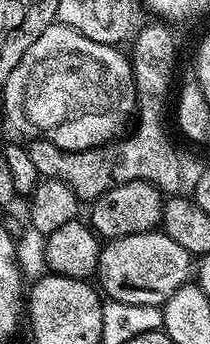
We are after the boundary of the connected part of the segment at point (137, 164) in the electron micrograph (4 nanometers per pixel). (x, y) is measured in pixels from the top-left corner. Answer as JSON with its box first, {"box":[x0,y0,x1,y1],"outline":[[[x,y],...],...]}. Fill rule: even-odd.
{"box":[27,19,184,203],"outline":[[[156,19],[153,25],[141,24],[135,30],[134,40],[131,42],[133,45],[130,60],[132,77],[136,81],[140,122],[129,137],[121,136],[103,145],[95,145],[93,149],[82,151],[60,149],[43,139],[27,142],[30,160],[34,167],[38,167],[41,178],[66,183],[66,187],[74,191],[81,203],[91,203],[114,186],[131,181],[150,183],[164,195],[176,195],[181,192],[180,184],[184,181],[184,173],[180,170],[180,157],[172,150],[172,145],[164,134],[164,125],[160,122],[160,116],[164,113],[164,96],[168,93],[172,68],[176,65],[176,41],[172,38],[171,31],[163,24],[167,25],[160,19]]]}

